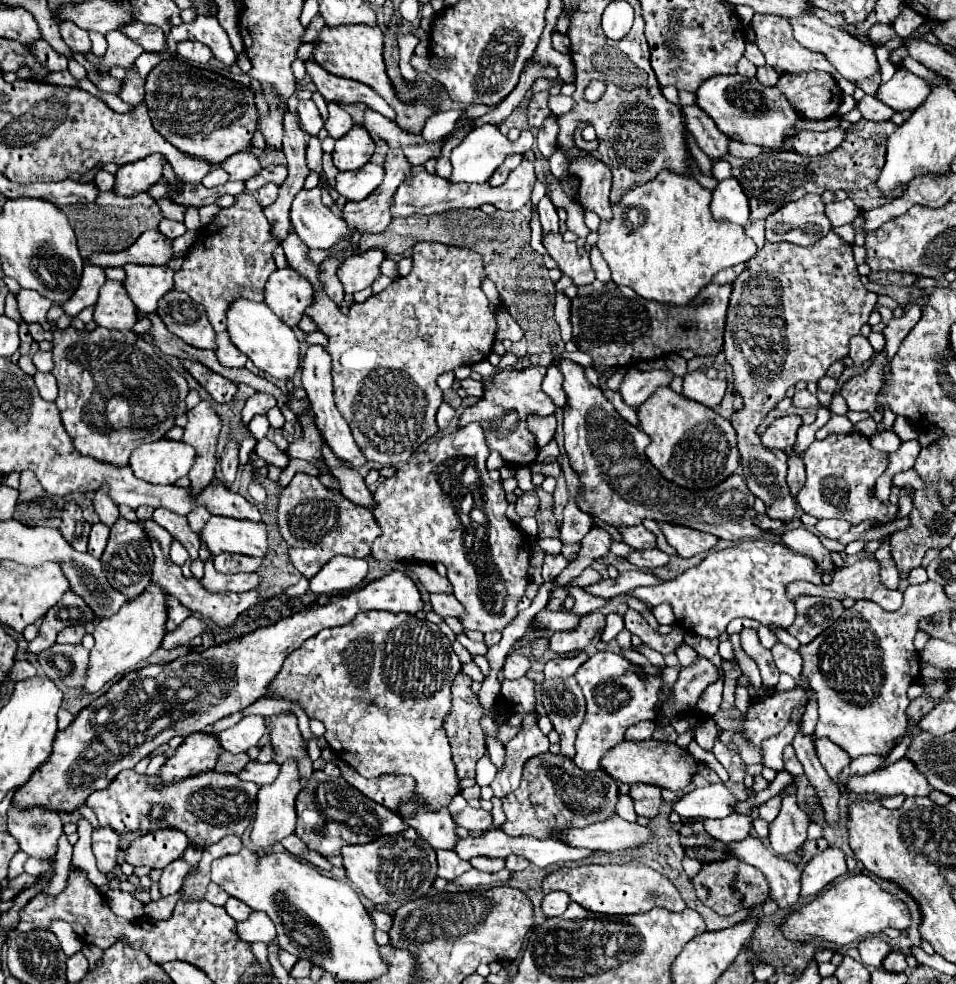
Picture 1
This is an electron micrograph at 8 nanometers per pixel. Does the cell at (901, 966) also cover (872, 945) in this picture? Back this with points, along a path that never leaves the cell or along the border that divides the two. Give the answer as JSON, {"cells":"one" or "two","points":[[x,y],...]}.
{"cells":"two","points":[[882,967],[883,960],[887,958],[887,956],[890,953],[894,953],[894,951],[903,953]]}

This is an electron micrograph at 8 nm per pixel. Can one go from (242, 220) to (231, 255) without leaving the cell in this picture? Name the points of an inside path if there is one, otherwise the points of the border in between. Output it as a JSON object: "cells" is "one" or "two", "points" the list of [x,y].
{"cells":"one","points":[[233,238]]}

